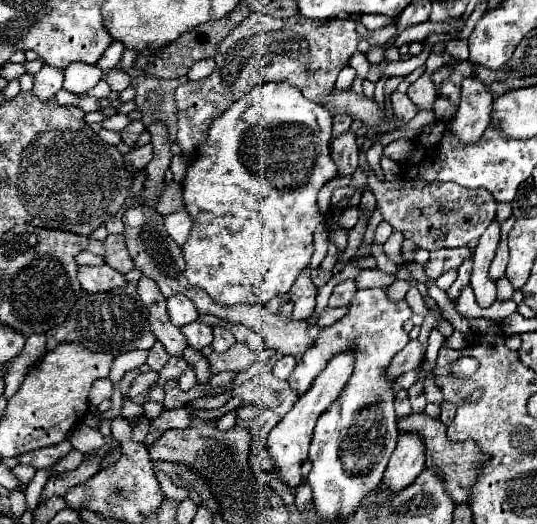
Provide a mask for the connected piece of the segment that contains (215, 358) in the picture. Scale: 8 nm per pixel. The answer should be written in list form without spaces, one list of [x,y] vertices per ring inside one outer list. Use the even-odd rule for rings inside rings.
[[[236,342],[234,346],[230,346],[226,352],[212,352],[210,354],[210,366],[212,366],[212,374],[224,372],[224,370],[234,370],[234,372],[242,372],[248,370],[254,362],[244,362],[244,344]]]

